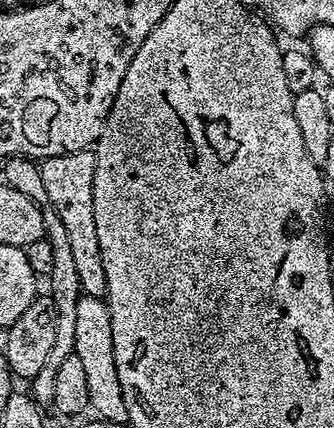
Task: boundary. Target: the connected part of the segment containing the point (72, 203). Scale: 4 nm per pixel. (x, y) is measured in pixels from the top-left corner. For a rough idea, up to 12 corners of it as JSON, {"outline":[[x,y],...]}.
{"outline":[[95,151],[39,161],[81,293],[107,293],[94,227]]}

